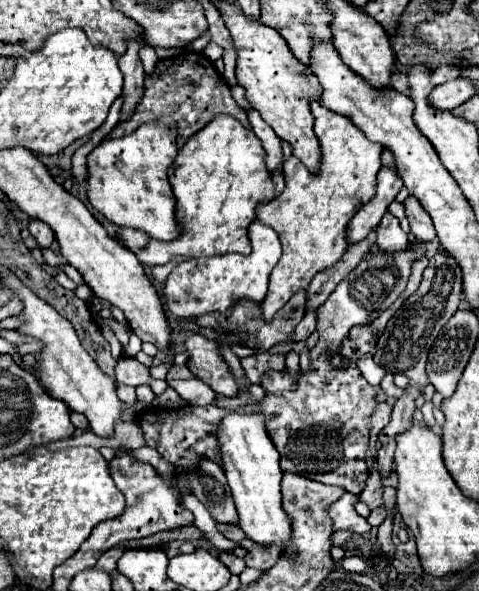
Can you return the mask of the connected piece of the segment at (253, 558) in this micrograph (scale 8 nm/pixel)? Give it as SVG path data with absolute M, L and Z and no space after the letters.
M243 538L243 540L239 542L239 546L247 550L245 564L251 566L251 568L257 568L257 570L269 570L271 566L275 566L275 562L277 562L277 558L279 558L279 548L277 548L277 546L263 548L263 546L251 542L249 538Z

